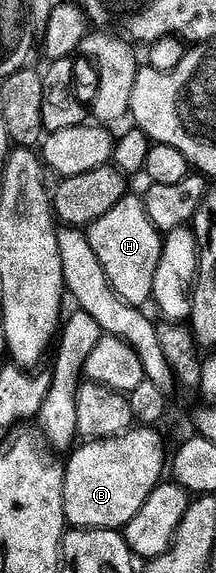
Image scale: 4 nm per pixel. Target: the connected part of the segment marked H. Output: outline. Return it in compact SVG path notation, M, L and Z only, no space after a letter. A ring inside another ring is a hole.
M125 197L108 213L104 213L95 223L90 224L88 234L92 249L96 249L96 257L100 257L100 265L104 265L104 275L108 277L110 286L114 289L114 294L136 308L145 308L147 306L145 303L148 303L154 289L154 274L162 256L164 242L160 232L151 225L150 218L146 215L145 206L139 200L137 203L132 197Z

